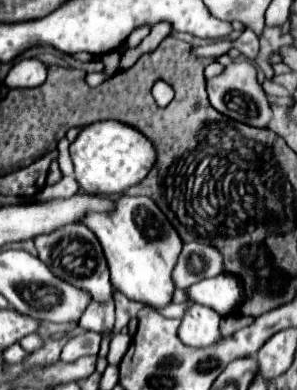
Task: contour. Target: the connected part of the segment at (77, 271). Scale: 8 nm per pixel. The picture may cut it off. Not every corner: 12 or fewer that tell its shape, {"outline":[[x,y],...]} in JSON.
{"outline":[[84,223],[34,239],[38,257],[88,291],[88,331],[112,331],[114,287]]}

